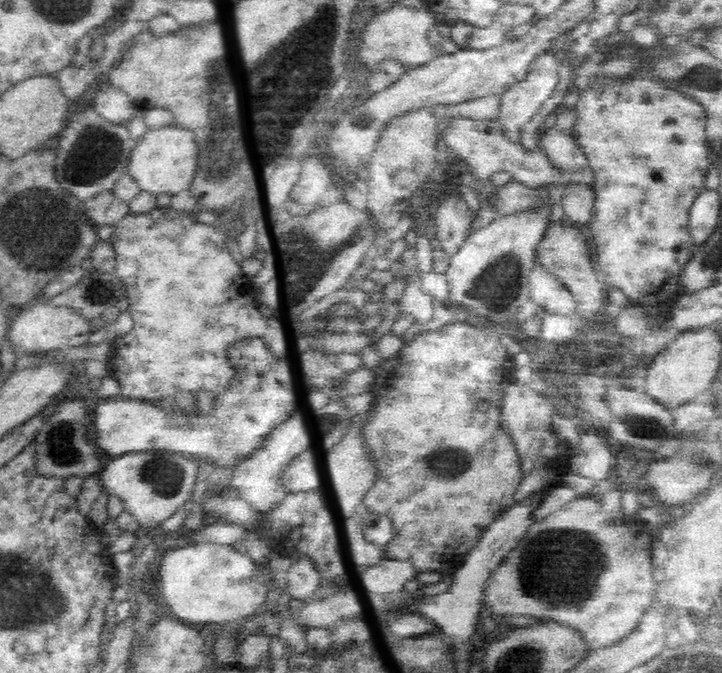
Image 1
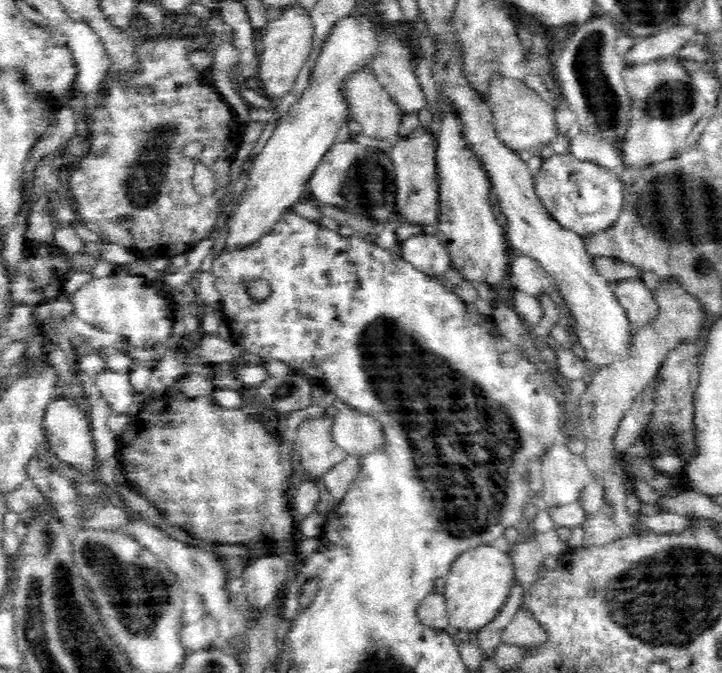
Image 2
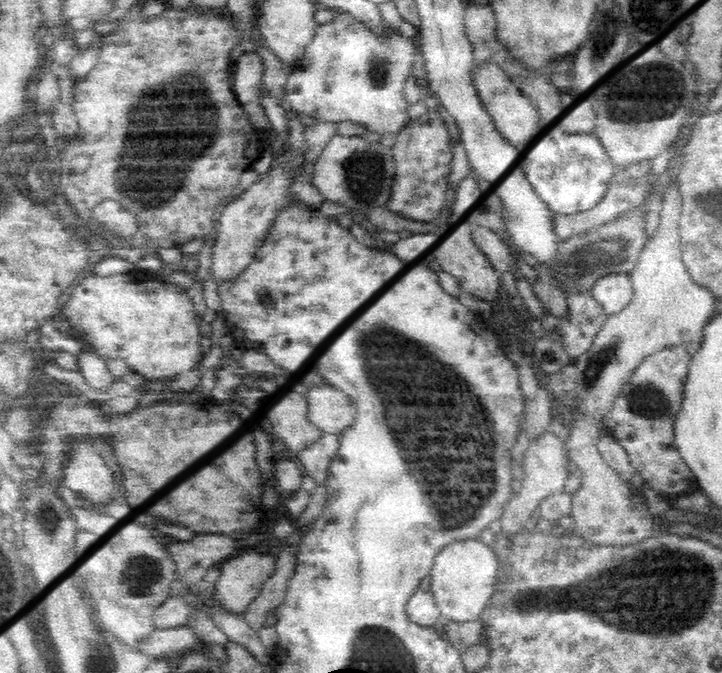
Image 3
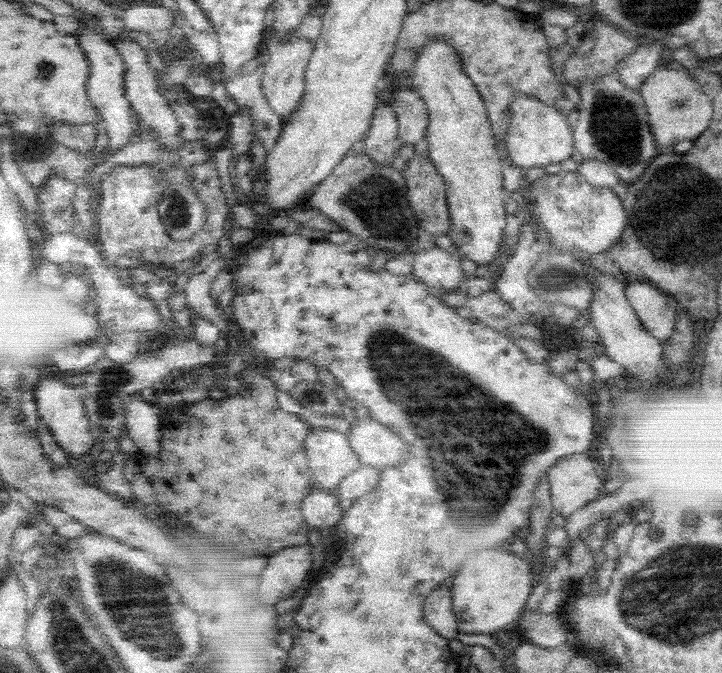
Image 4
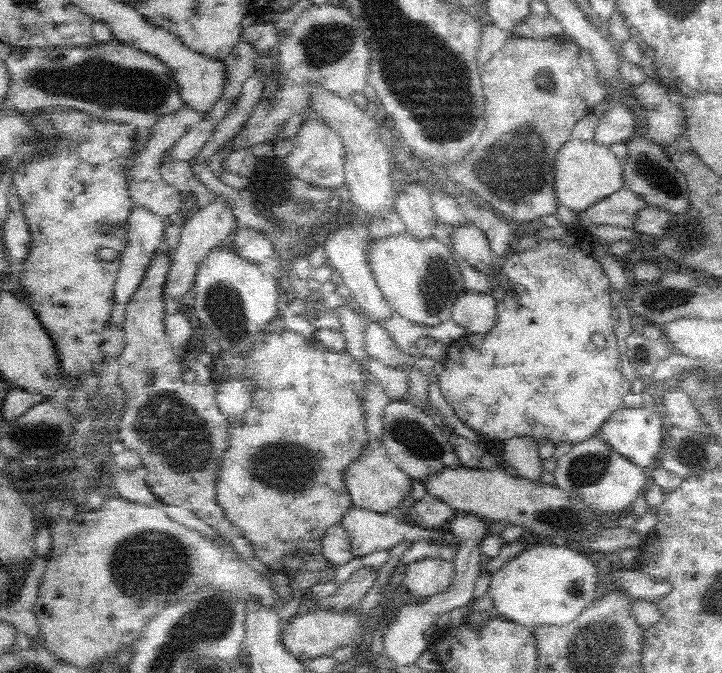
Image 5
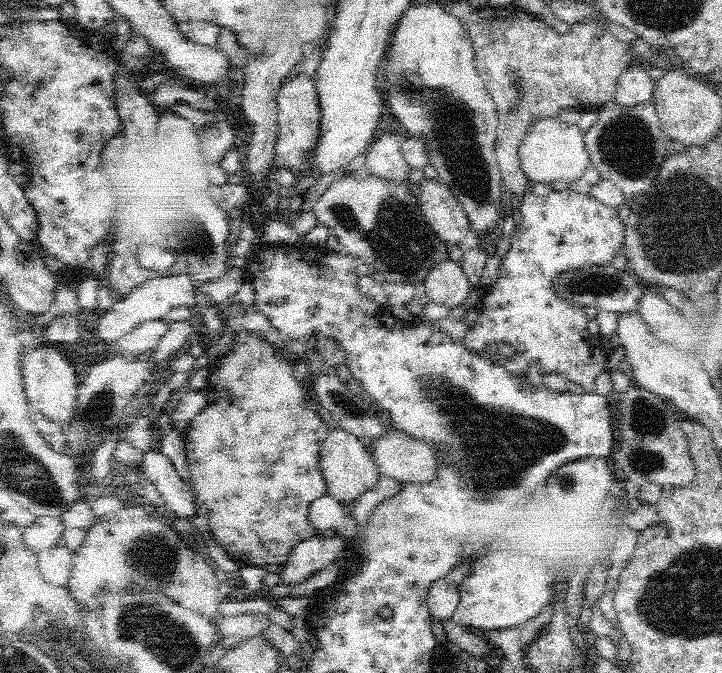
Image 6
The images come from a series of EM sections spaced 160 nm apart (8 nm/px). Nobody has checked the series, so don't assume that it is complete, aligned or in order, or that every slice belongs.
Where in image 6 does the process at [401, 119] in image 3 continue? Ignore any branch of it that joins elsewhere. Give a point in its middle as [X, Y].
[385, 159]

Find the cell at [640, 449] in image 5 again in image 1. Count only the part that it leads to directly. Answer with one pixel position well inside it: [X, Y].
[270, 388]

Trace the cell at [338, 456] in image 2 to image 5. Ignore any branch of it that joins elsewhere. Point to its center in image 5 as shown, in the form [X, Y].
[377, 485]

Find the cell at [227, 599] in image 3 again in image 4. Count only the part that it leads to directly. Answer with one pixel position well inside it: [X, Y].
[285, 573]

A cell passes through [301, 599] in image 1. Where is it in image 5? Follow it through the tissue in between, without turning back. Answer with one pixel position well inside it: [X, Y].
[428, 578]

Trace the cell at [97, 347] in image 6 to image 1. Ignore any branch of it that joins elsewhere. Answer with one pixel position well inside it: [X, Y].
[553, 298]

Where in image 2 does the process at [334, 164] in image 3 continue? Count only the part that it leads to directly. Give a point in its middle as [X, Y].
[362, 181]

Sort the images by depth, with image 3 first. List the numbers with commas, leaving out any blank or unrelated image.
3, 2, 4, 6, 1, 5

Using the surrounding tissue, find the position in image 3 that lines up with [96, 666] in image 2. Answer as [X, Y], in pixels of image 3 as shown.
[89, 658]

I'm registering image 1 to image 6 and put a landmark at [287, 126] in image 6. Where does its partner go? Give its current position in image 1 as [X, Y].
[426, 129]

